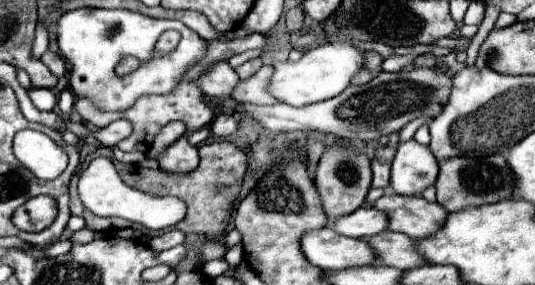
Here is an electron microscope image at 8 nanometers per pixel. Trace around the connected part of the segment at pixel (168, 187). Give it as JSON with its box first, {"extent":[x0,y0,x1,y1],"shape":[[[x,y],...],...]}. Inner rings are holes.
{"extent":[89,141,247,261],"shape":[[[213,141],[211,145],[201,145],[199,151],[201,151],[199,167],[195,171],[183,173],[183,175],[167,173],[163,169],[147,169],[147,167],[139,167],[139,165],[119,163],[113,157],[113,151],[107,149],[107,147],[99,147],[89,157],[93,159],[93,157],[101,155],[101,157],[111,159],[115,169],[119,171],[121,179],[133,189],[139,189],[139,191],[145,191],[145,193],[155,193],[155,195],[173,195],[173,197],[183,199],[187,203],[187,217],[181,223],[177,223],[175,227],[183,233],[207,235],[209,241],[203,245],[201,255],[203,255],[203,261],[209,261],[209,259],[219,259],[219,257],[225,255],[225,247],[221,247],[217,239],[225,233],[225,227],[231,219],[233,203],[239,197],[241,183],[243,183],[243,177],[247,173],[247,155],[231,141]]]}

